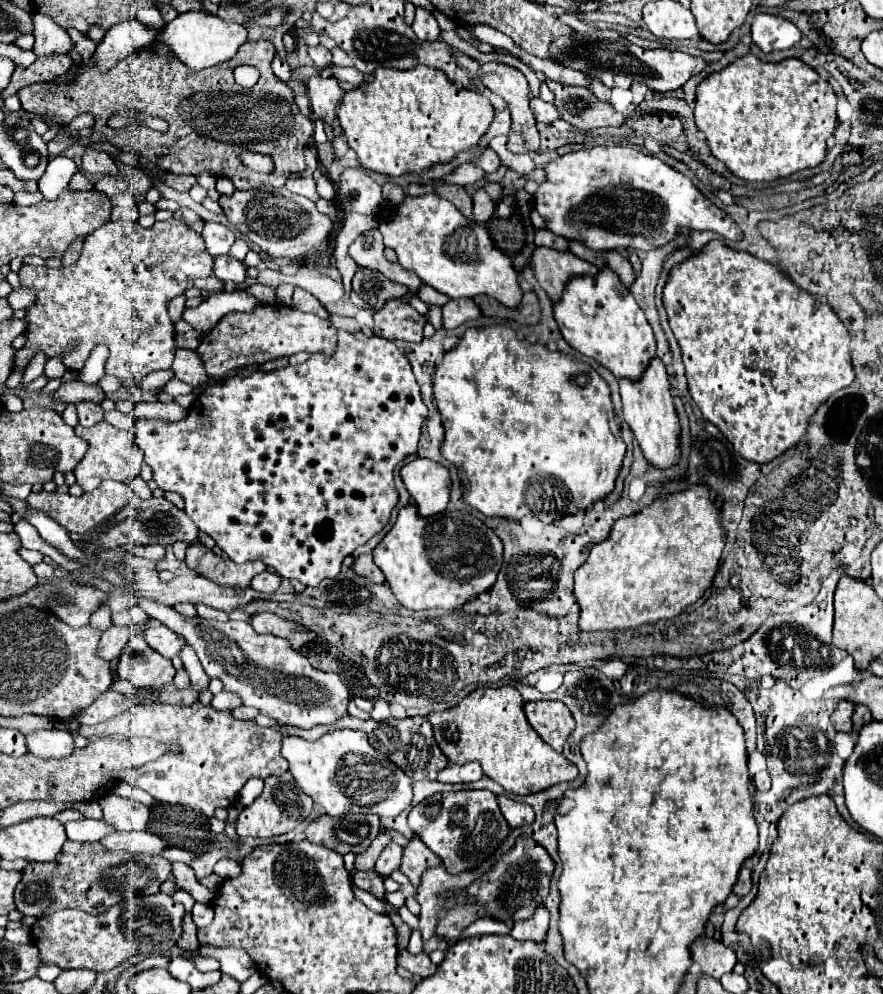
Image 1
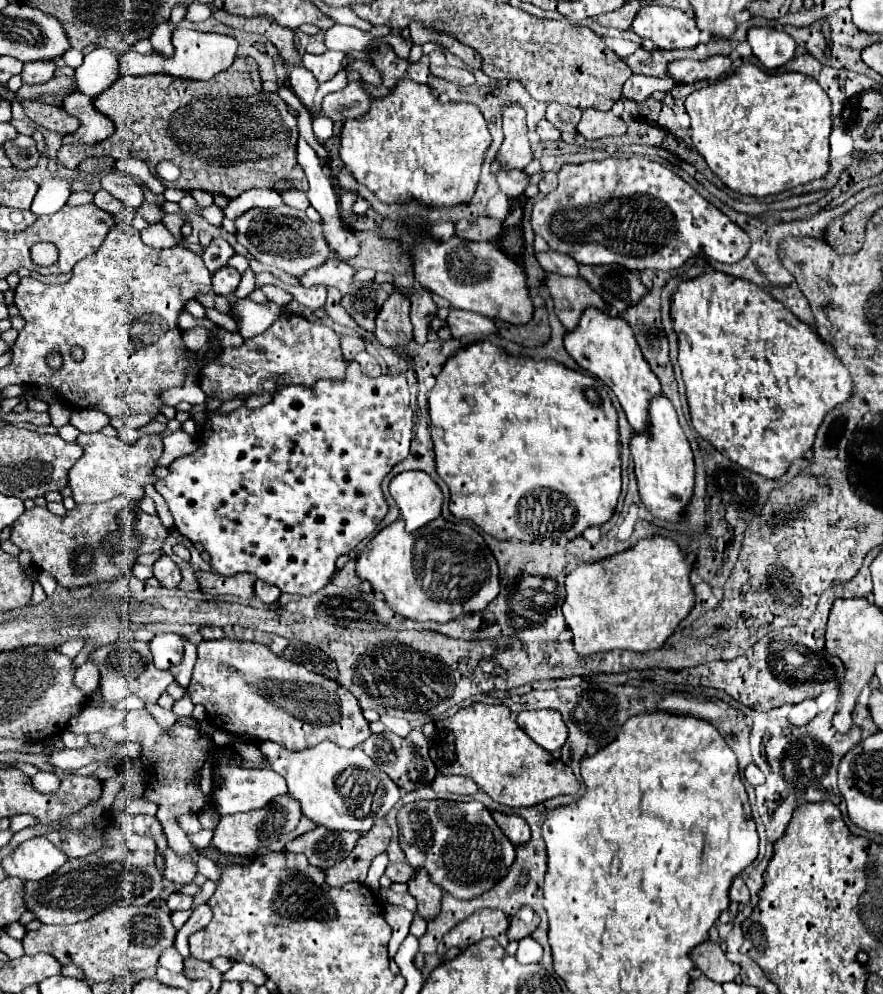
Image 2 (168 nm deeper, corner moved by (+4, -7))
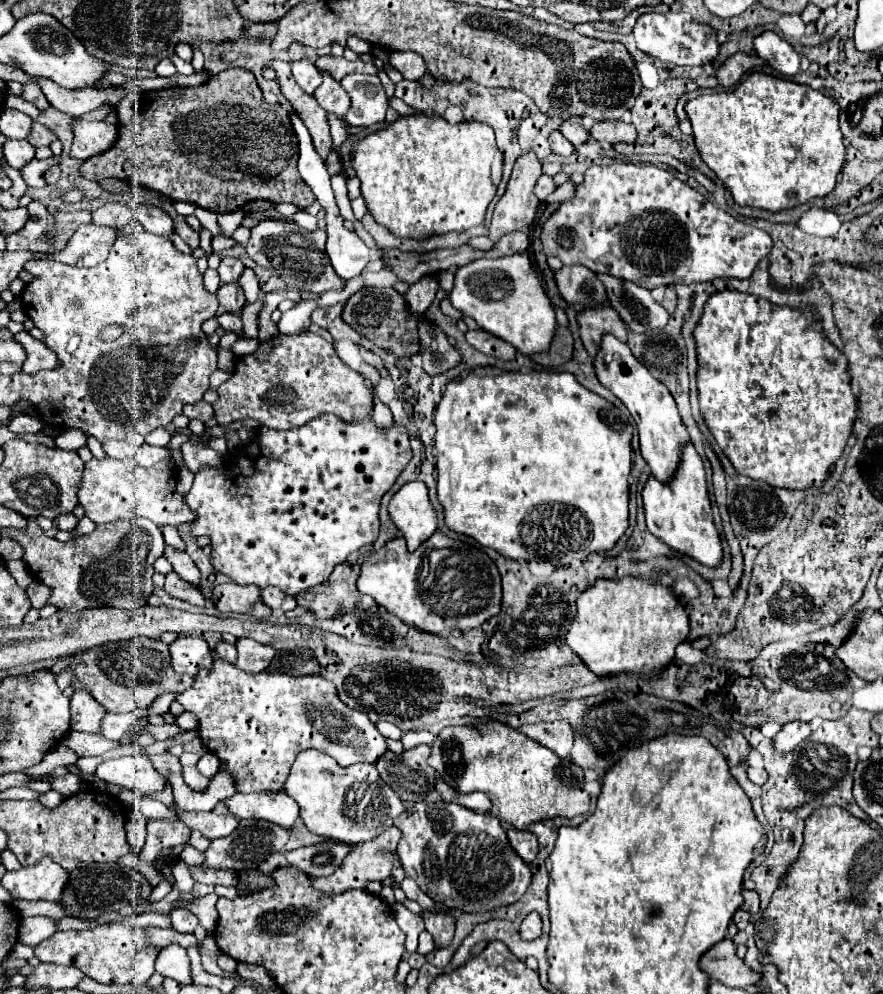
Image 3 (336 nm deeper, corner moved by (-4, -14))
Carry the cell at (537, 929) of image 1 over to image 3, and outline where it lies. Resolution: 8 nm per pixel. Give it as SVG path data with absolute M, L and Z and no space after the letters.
M530 912L520 926L520 936L522 936L522 940L536 940L540 936L540 932L542 932L542 920L536 912Z

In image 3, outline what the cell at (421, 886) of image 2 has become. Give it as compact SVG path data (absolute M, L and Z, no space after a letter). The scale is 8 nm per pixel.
M438 904L438 912L422 912L422 916L426 930L434 936L436 948L446 948L454 936L454 916L442 904Z

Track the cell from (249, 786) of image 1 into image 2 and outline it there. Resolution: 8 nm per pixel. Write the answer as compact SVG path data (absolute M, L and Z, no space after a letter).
M222 757L216 779L218 779L218 783L214 785L214 789L216 789L214 801L216 801L216 811L220 815L234 815L238 811L260 809L274 797L286 793L284 777L276 775L272 769L268 769L268 767L266 769L240 769L228 757Z

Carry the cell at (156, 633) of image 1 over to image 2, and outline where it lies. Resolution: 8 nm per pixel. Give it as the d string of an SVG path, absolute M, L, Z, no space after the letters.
M168 633L168 635L158 635L150 641L150 651L154 657L154 665L158 669L170 669L172 665L178 665L184 655L182 647L182 637Z

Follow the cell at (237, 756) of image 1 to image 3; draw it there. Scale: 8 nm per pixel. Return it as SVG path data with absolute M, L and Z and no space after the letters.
M189 844L185 845L182 854L178 857L190 866L200 865L204 861L204 853L192 848Z

